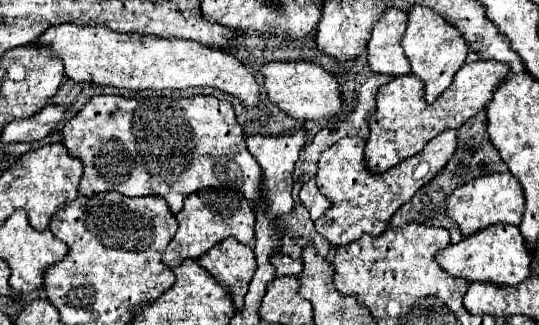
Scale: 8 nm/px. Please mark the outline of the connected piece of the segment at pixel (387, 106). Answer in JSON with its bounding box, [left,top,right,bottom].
[364,60,510,172]

